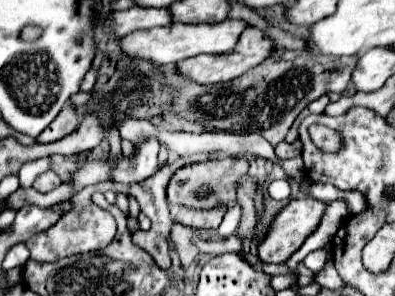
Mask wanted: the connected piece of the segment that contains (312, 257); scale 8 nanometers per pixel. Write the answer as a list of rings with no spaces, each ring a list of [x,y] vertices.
[[[318,249],[318,251],[312,251],[306,259],[304,259],[304,265],[308,267],[308,269],[312,269],[314,273],[318,273],[318,271],[322,271],[324,267],[326,267],[326,263],[328,263],[328,253],[324,251],[324,249]]]

